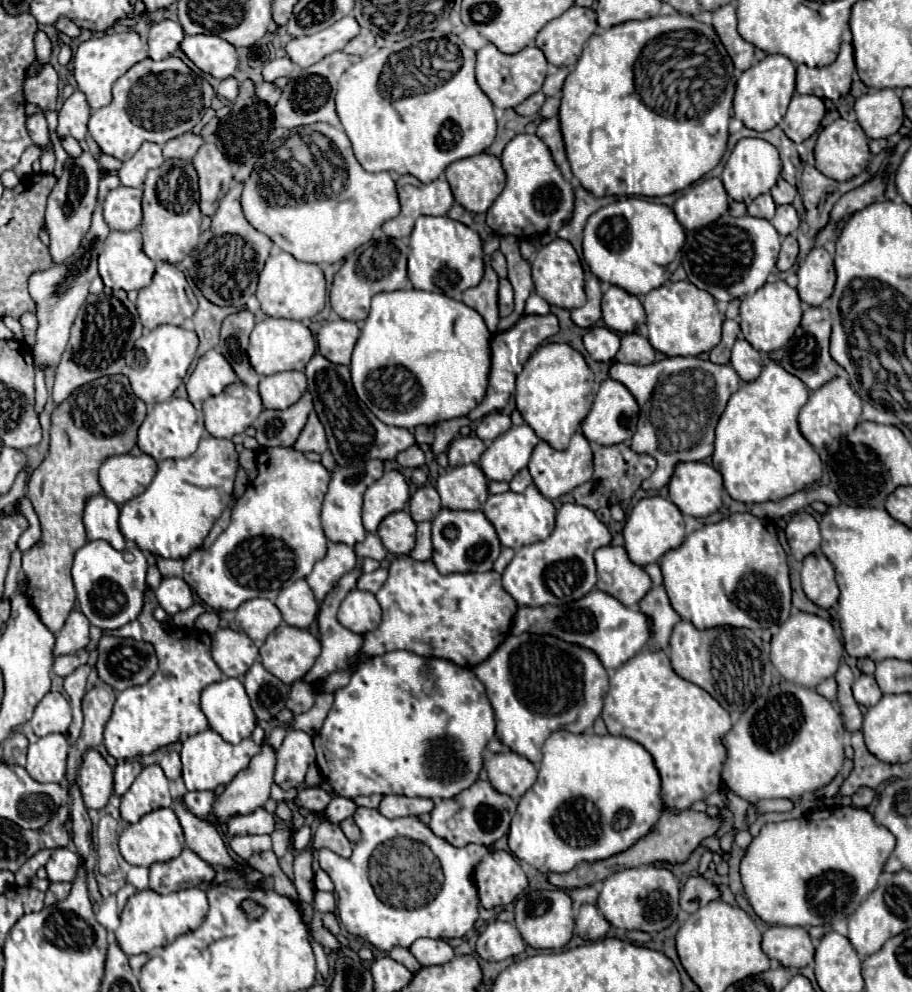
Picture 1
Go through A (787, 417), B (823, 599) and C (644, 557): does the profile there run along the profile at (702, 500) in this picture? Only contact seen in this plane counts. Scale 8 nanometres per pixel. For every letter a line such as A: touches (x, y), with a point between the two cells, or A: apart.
A: touches (720, 474)
B: apart
C: touches (677, 506)

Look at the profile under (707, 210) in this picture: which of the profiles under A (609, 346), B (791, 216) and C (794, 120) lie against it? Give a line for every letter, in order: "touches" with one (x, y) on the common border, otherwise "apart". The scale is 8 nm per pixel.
A: apart
B: apart
C: apart

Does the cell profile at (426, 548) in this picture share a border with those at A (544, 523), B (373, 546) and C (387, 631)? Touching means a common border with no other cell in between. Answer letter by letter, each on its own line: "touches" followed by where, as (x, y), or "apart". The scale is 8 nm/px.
A: apart
B: apart
C: touches (419, 560)

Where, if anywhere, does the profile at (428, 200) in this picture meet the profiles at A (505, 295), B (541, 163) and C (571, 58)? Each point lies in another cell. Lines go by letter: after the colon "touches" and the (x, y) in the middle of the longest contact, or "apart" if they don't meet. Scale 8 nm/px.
A: apart
B: apart
C: apart

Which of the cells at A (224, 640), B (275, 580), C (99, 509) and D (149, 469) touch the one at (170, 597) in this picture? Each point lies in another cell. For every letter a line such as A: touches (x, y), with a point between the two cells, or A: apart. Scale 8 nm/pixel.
A: apart
B: touches (187, 584)
C: apart
D: apart

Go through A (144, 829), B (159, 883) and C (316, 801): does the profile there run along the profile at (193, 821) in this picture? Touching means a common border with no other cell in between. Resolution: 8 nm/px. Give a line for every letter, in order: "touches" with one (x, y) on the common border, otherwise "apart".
A: touches (180, 825)
B: touches (200, 856)
C: apart

